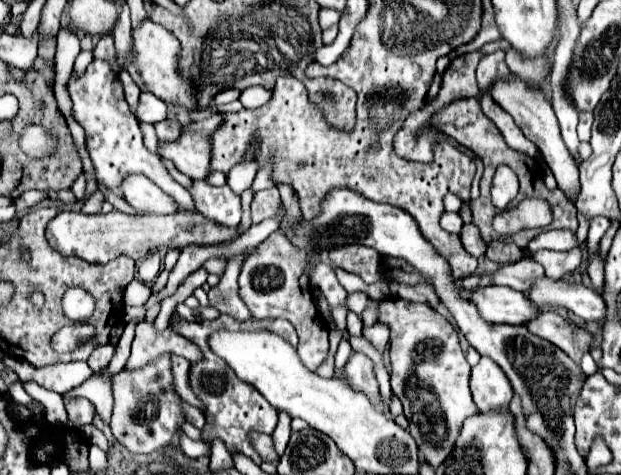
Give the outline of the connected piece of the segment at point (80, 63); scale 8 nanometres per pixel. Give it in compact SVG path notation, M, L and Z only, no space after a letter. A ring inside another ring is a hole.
M81 51L81 53L79 53L79 57L75 59L73 73L75 73L75 75L81 75L81 73L85 71L85 67L87 67L91 61L93 61L93 55L91 55L89 51Z

